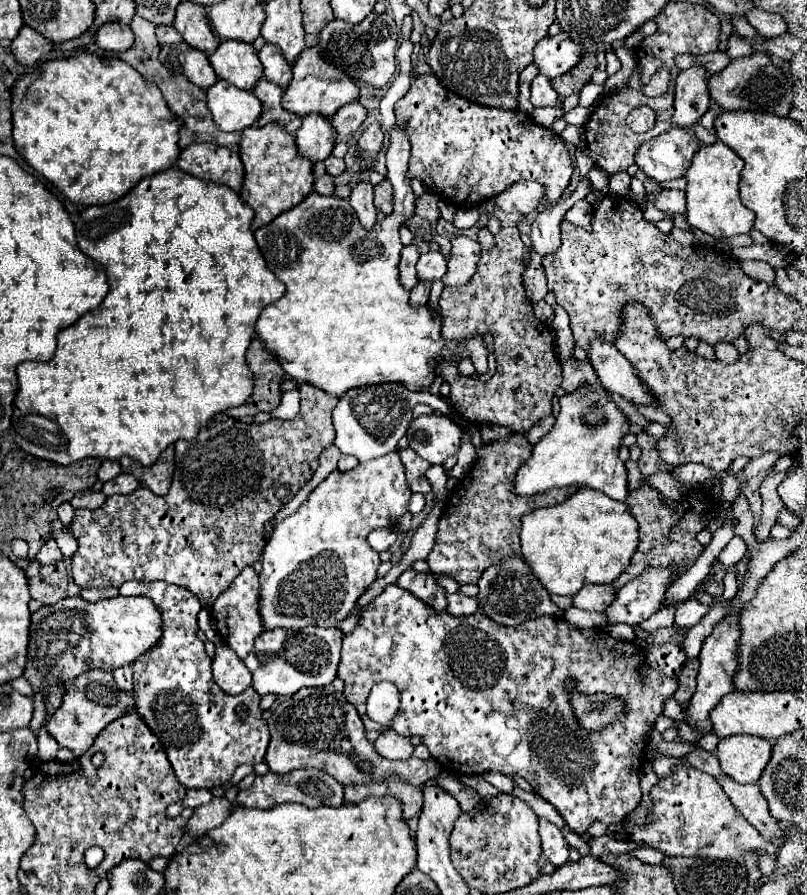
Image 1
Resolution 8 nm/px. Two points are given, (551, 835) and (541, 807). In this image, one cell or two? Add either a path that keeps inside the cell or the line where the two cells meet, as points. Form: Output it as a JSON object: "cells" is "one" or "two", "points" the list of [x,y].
{"cells":"two","points":[[539,819],[540,817],[544,817],[545,819],[548,819],[548,821],[553,823],[553,825],[556,825],[559,829],[561,829]]}

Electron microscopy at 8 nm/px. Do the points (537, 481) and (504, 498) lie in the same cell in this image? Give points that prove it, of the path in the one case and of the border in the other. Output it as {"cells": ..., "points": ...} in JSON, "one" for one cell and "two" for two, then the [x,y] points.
{"cells":"two","points":[[520,469],[517,470],[517,475],[513,482],[514,491],[519,496],[535,496],[535,494],[545,493],[556,488]]}

